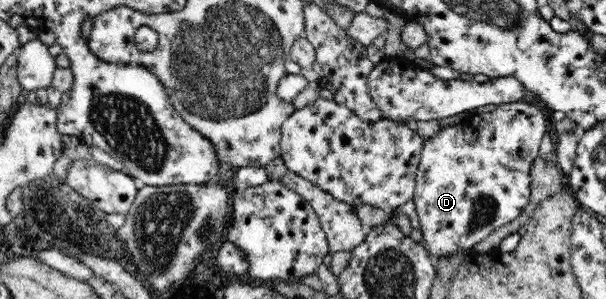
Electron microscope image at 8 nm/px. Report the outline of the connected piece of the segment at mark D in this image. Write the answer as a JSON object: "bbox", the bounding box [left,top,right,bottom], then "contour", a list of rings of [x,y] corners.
{"bbox":[413,102,552,261],"contour":[[[513,102],[495,106],[492,111],[486,112],[483,115],[475,114],[468,116],[462,123],[442,129],[437,135],[427,138],[423,142],[423,149],[420,153],[418,170],[416,173],[415,195],[413,201],[417,210],[417,215],[421,219],[421,228],[424,235],[424,244],[430,250],[430,256],[437,261],[439,257],[445,255],[453,255],[459,249],[466,251],[466,254],[473,252],[473,245],[483,241],[487,234],[503,225],[507,225],[509,221],[517,218],[517,215],[523,211],[525,205],[530,200],[530,167],[531,164],[538,158],[538,147],[542,142],[543,136],[552,132],[552,121],[547,118],[547,113],[539,107],[528,102]]]}

